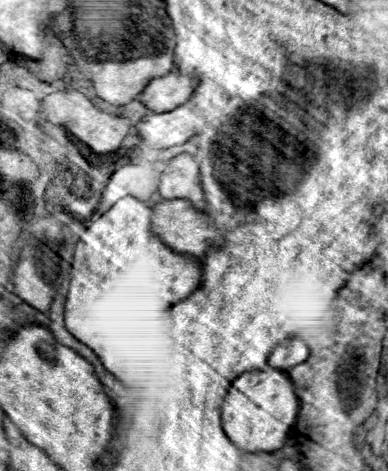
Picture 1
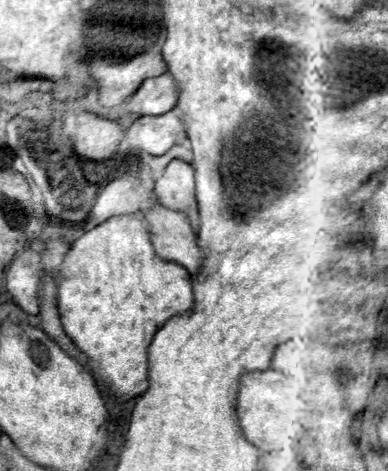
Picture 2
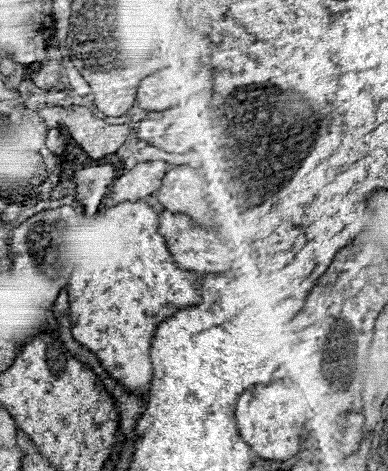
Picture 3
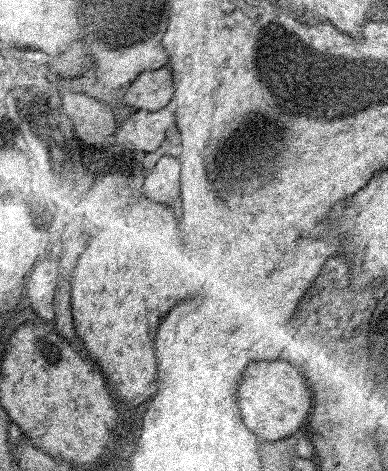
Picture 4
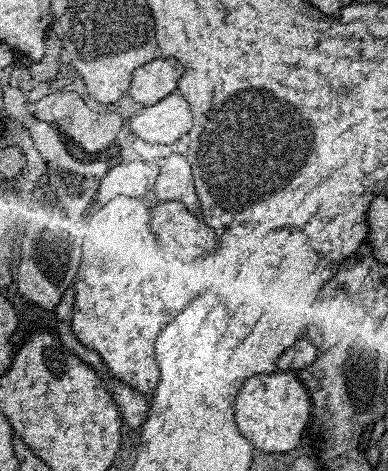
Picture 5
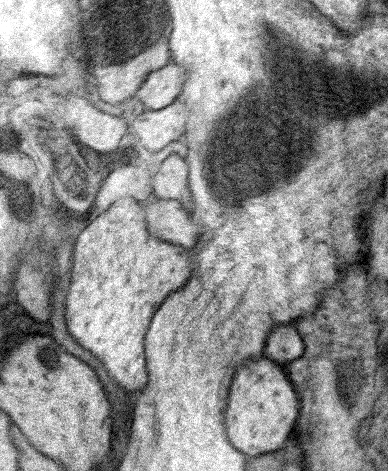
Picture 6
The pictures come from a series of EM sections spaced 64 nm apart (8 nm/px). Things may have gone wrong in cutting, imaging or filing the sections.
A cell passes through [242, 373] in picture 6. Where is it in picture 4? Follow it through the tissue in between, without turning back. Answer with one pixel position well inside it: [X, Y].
[275, 403]

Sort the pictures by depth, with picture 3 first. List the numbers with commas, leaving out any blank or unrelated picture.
3, 5, 1, 6, 2, 4

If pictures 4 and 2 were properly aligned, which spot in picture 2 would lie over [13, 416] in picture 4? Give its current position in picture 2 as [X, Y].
[2, 424]

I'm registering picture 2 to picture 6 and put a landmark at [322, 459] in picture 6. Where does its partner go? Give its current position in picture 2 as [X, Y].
[317, 451]

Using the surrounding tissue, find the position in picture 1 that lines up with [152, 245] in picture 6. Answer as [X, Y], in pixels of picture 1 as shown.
[153, 249]

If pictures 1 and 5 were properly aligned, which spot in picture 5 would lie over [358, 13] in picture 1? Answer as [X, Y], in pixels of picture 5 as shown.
[353, 24]

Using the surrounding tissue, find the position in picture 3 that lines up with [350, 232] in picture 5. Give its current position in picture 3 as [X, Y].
[345, 223]

